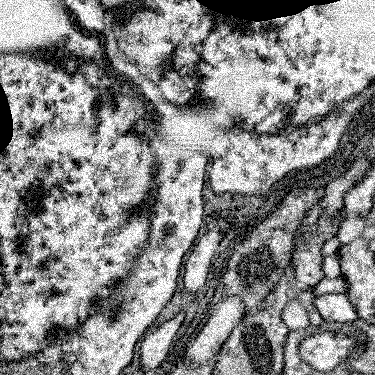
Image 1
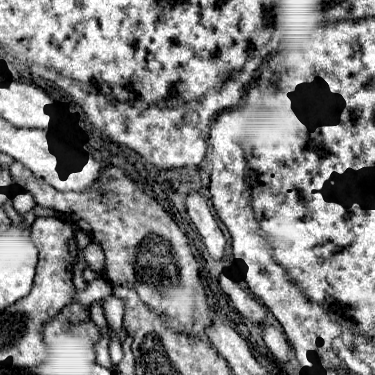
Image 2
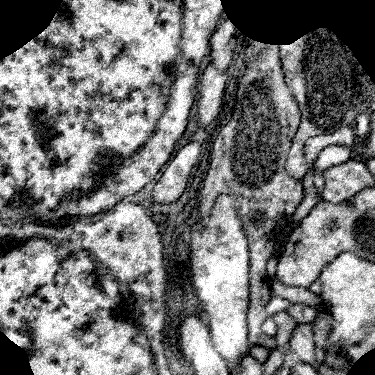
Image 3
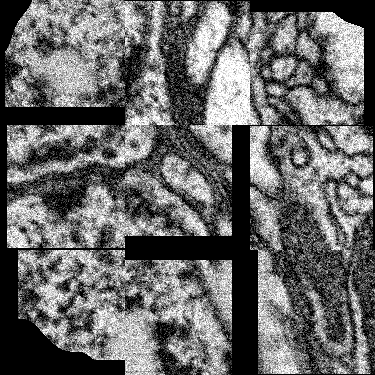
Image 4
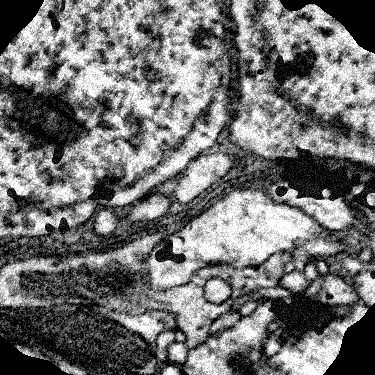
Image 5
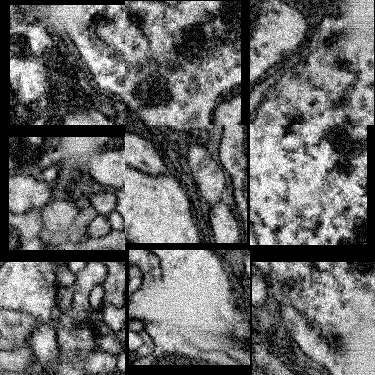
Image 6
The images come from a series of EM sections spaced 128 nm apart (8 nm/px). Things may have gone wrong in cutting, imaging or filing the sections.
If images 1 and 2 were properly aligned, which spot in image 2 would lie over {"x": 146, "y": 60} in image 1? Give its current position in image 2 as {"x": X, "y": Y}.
{"x": 261, "y": 38}

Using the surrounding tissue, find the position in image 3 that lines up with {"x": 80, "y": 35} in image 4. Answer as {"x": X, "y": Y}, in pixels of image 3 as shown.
{"x": 68, "y": 343}

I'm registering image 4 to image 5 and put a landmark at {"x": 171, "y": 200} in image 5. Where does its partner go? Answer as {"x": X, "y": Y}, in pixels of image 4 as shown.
{"x": 207, "y": 201}

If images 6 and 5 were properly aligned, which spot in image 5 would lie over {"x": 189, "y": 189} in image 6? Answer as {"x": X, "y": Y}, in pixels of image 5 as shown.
{"x": 217, "y": 187}

